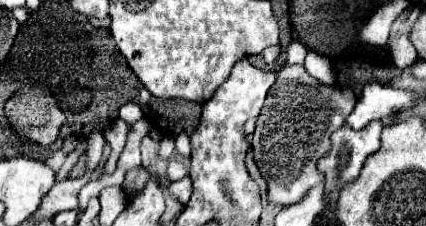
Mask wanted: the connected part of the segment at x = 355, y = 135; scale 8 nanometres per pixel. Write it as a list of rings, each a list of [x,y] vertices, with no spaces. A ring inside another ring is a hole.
[[[370,122],[362,130],[342,126],[332,134],[330,152],[318,160],[318,172],[324,176],[324,182],[326,182],[326,198],[338,198],[340,190],[344,186],[348,186],[354,180],[354,176],[360,174],[360,168],[362,168],[364,160],[380,148],[380,132],[382,132],[382,128],[384,128],[382,122]],[[334,182],[338,182],[338,186],[334,186]]]

